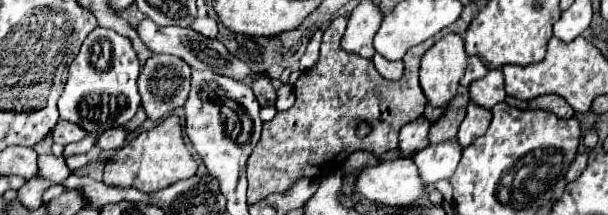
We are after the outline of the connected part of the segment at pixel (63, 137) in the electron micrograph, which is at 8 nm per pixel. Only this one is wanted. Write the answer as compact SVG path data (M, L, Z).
M60 121L54 131L52 131L52 139L60 145L68 145L68 143L74 143L74 141L80 141L84 139L88 133L80 127L80 125L70 125L68 121Z

